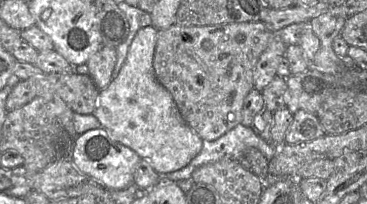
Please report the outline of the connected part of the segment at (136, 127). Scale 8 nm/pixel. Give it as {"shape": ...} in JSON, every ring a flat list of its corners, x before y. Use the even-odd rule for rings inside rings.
{"shape":[[154,26,138,30,118,76,99,92,93,115,111,138,132,149,142,159,147,160,158,174,163,176,187,166,200,153,203,139,185,122,172,95,156,78,153,59,157,33,158,30]]}

